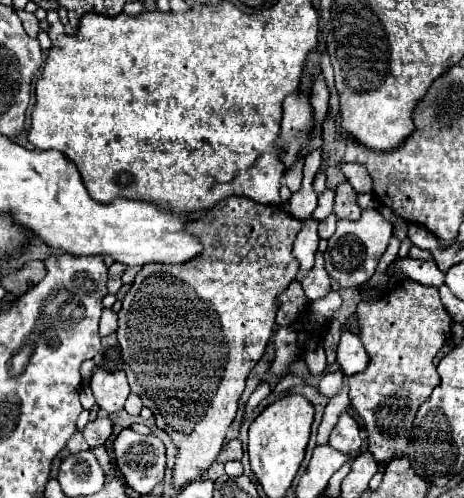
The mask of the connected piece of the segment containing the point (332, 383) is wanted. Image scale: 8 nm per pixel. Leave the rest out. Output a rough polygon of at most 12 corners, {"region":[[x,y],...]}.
{"region":[[340,372],[324,374],[318,388],[328,398],[342,388]]}

